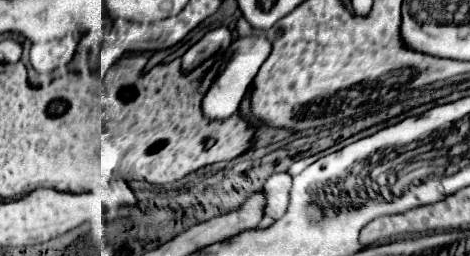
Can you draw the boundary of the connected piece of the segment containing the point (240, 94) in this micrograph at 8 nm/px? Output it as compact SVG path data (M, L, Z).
M243 37L243 39L237 39L235 43L231 43L227 53L225 53L225 69L219 69L215 81L211 83L209 91L205 93L203 103L201 103L201 111L209 119L231 117L239 109L239 103L245 97L247 87L251 85L253 77L257 75L259 67L269 57L269 53L271 53L271 43L265 37Z

